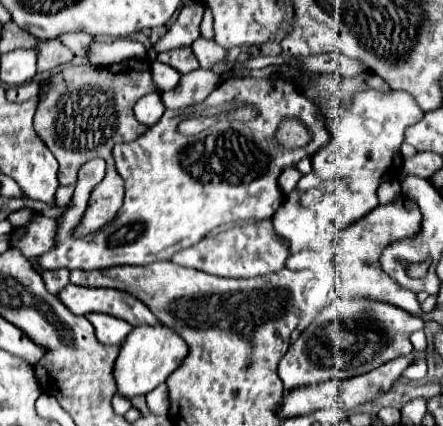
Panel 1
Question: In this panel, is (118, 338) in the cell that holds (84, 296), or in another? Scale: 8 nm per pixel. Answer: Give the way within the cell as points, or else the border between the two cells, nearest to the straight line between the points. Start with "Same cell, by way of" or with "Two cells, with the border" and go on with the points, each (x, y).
Two cells, with the border (86, 316), (94, 312), (106, 313), (128, 321), (133, 327)

